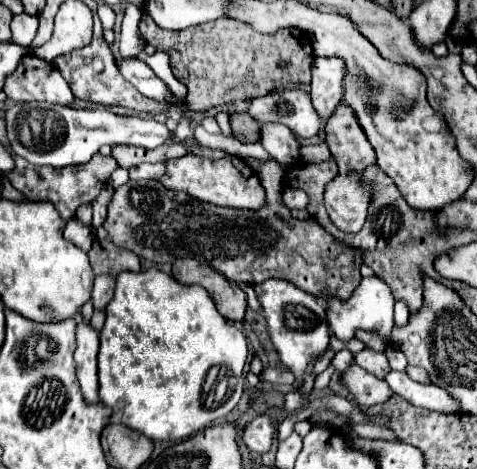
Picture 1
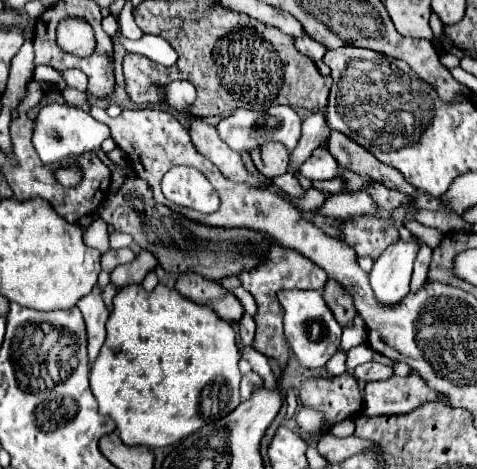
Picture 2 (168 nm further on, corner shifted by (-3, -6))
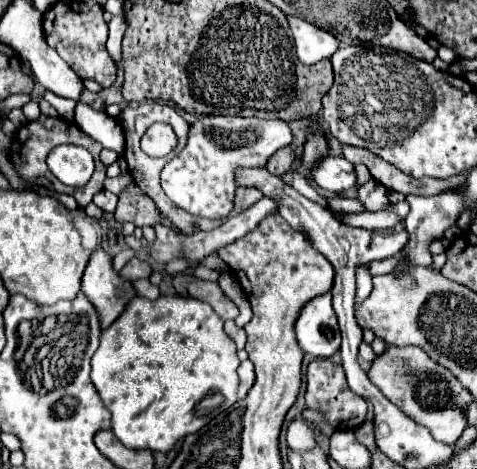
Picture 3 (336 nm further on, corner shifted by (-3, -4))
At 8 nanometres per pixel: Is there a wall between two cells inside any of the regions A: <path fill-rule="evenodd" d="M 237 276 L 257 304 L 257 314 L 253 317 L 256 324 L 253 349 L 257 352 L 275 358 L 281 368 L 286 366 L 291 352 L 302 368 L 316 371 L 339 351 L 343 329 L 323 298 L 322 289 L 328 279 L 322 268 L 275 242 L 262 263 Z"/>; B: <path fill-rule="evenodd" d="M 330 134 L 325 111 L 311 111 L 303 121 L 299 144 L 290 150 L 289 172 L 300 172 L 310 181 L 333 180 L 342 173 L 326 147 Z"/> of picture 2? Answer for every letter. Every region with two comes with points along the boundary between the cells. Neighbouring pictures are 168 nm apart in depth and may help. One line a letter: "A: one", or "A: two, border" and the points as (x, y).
A: two, border (321, 290), (293, 288), (282, 289), (276, 294), (283, 312), (282, 331), (290, 351)
B: two, border (325, 146), (318, 146), (296, 167), (298, 171)

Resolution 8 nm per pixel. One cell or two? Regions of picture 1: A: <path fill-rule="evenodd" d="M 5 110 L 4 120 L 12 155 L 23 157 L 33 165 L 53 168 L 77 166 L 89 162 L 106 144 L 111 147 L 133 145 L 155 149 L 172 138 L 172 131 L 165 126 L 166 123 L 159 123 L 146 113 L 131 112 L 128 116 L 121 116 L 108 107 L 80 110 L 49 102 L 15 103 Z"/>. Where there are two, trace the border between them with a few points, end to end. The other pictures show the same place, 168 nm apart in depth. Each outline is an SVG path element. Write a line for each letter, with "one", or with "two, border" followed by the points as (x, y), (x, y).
A: one

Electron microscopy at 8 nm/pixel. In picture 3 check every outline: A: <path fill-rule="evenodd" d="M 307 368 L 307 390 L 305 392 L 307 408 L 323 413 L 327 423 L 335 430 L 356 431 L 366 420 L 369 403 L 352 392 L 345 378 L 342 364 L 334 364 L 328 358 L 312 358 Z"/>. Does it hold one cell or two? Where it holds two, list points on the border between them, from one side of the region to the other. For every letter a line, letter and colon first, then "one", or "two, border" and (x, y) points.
A: one

